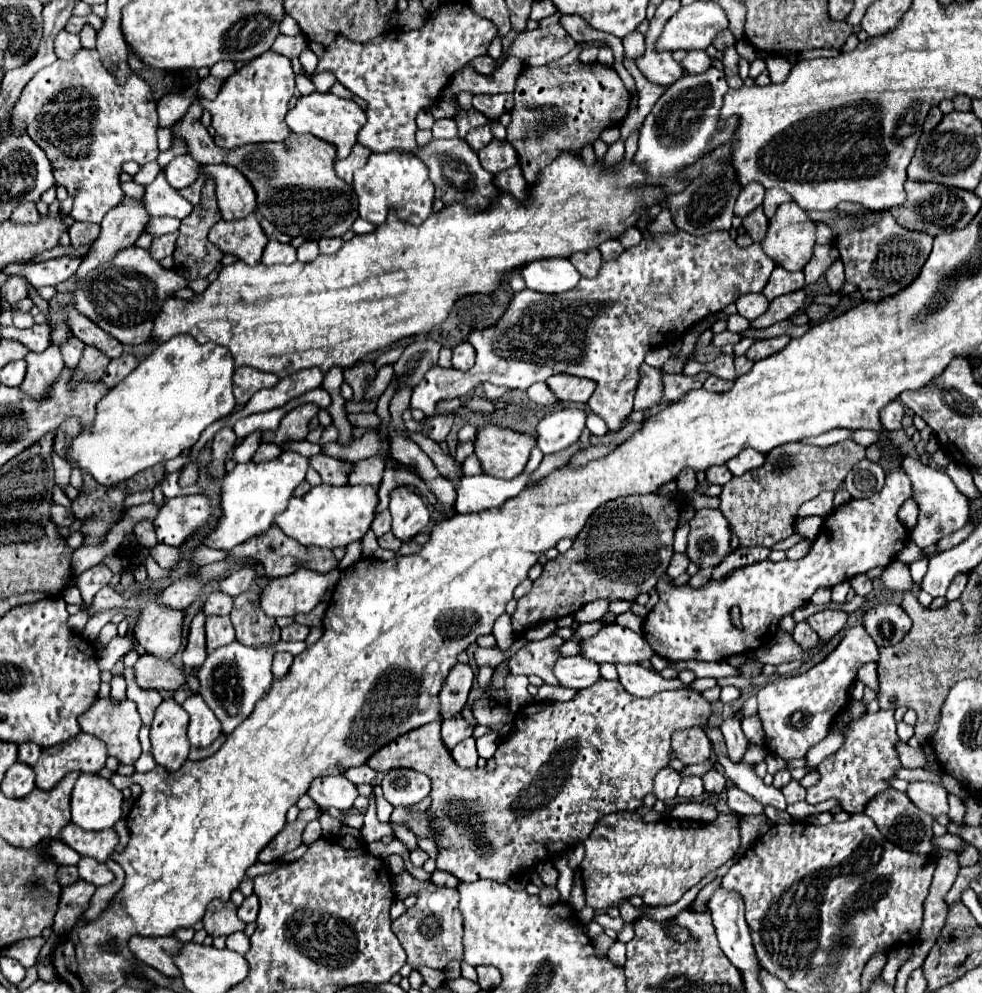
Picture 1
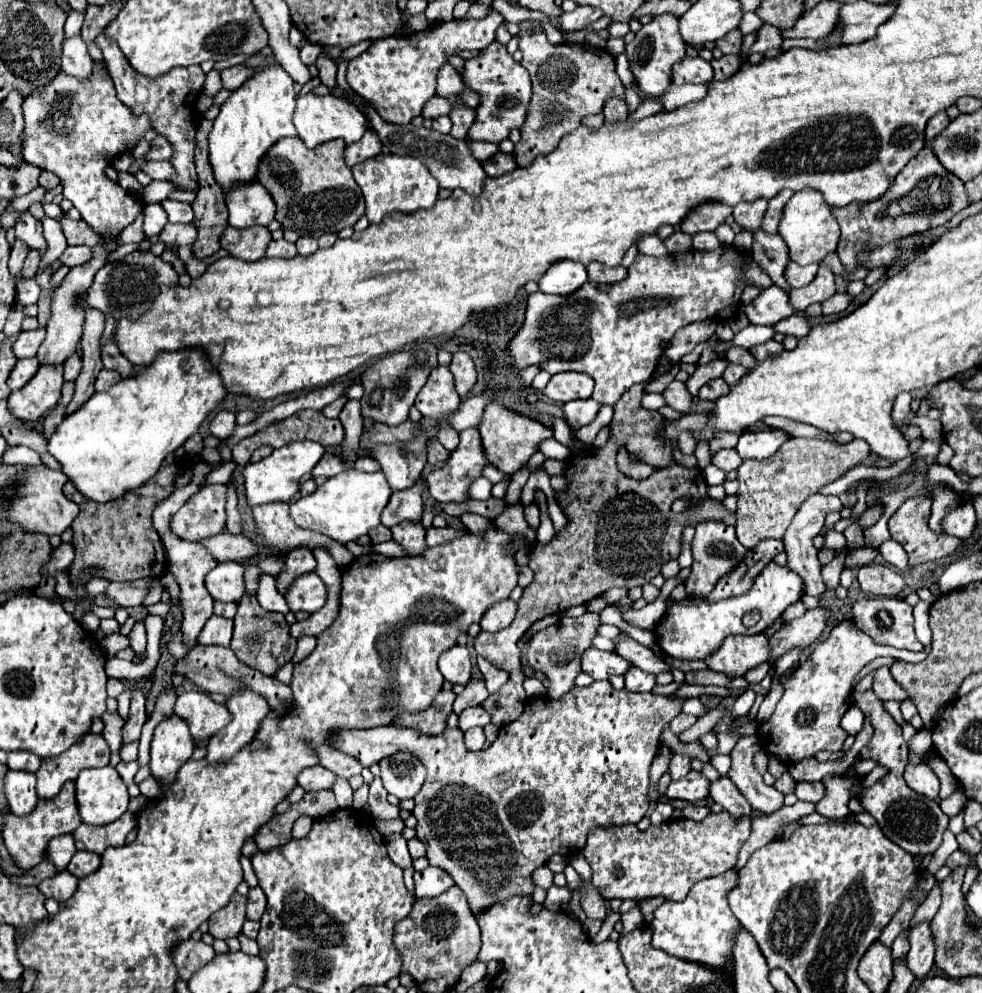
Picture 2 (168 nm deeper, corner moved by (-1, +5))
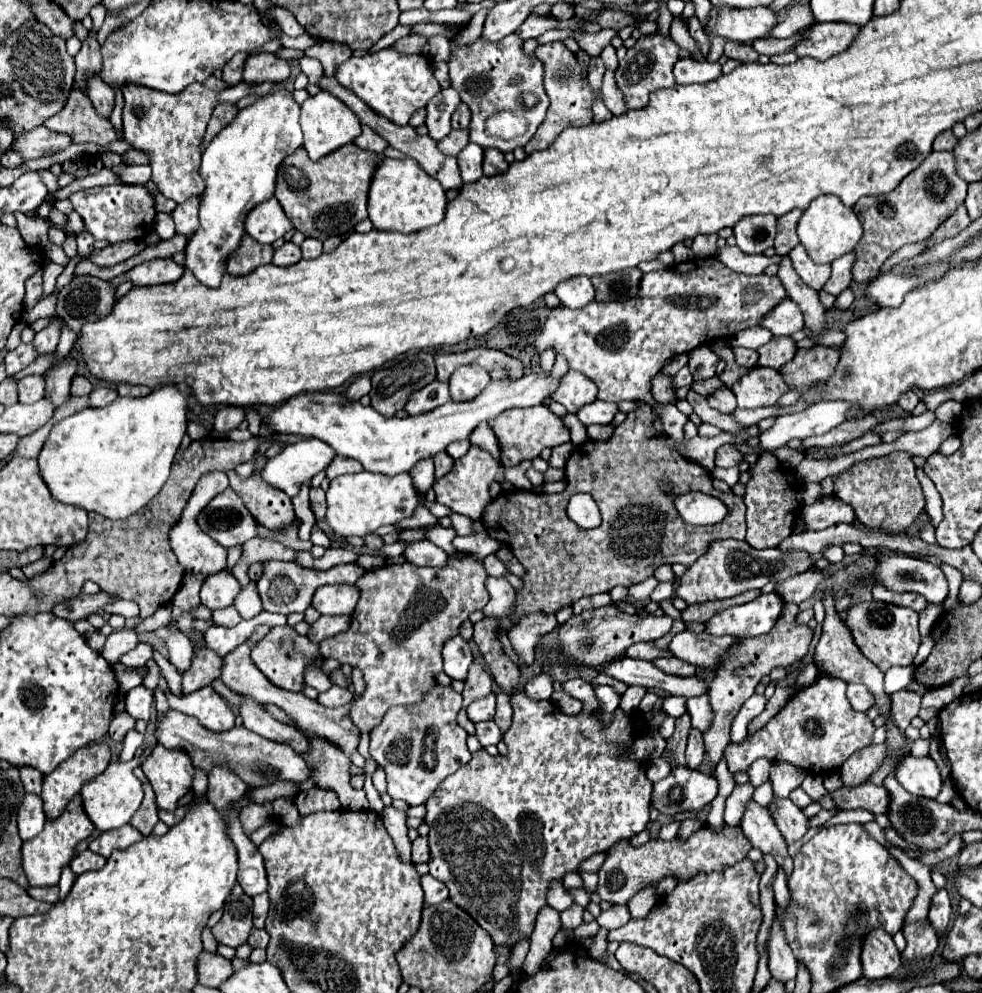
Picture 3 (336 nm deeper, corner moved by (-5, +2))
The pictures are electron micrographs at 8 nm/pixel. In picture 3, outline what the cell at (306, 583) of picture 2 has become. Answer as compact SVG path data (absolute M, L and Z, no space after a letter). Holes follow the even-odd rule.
M323 585L317 587L311 605L321 615L351 615L357 605L357 589L353 585Z

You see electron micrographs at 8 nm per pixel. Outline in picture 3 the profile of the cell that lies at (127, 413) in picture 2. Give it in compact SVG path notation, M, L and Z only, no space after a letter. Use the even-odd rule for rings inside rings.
M165 385L147 397L117 397L107 407L89 407L61 419L49 433L37 463L51 495L107 519L137 513L169 477L173 455L187 433L191 387Z

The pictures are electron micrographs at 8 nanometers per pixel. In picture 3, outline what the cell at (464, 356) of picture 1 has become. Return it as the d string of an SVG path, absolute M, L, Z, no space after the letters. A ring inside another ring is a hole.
M461 365L449 379L453 401L469 401L489 383L489 373L479 365Z

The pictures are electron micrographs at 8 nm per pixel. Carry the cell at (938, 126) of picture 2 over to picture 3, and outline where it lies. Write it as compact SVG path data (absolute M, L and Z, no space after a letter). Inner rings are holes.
M947 129L947 131L943 131L943 133L937 135L937 139L933 143L933 149L935 151L951 151L955 145L957 145L957 137L953 135L951 129Z

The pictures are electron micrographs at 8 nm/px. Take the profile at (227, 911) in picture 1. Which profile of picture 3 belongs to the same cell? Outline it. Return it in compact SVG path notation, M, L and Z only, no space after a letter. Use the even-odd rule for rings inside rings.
M231 895L227 899L223 917L211 929L219 943L229 945L229 947L239 947L247 941L249 931L253 929L253 923L251 923L253 909L251 909L251 905L253 905L253 901L247 895L241 895L241 897Z

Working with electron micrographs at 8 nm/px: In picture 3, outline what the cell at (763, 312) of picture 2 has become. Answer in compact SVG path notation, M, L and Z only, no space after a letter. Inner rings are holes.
M783 299L763 317L759 325L769 329L773 335L791 335L803 329L803 313L791 299Z

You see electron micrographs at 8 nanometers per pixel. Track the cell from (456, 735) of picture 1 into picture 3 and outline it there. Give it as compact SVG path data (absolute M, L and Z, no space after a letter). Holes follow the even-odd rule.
M489 693L487 697L479 699L479 701L473 701L469 707L467 707L467 715L473 723L479 723L479 721L491 721L495 717L495 693Z

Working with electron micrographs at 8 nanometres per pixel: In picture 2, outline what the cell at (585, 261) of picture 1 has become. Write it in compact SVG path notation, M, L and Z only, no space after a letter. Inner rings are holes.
M591 262L587 266L587 272L589 272L589 280L595 284L615 284L627 276L627 268L623 268L623 266L607 268L599 262Z

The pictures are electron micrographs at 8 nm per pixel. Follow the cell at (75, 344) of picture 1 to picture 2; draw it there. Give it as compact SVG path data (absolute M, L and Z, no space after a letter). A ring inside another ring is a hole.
M73 354L65 364L63 364L63 368L65 368L65 382L75 382L77 380L77 376L79 376L79 372L81 372L81 358L79 358L79 354Z

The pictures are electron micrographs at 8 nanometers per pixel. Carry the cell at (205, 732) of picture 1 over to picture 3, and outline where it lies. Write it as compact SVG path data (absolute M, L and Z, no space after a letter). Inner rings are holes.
M203 687L181 697L169 693L169 689L163 689L163 693L167 695L171 709L195 717L209 731L229 731L235 727L235 713L211 687Z

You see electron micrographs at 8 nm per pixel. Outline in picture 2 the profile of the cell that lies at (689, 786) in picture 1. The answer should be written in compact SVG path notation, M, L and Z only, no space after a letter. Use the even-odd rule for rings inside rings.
M691 770L687 776L673 780L667 790L665 796L667 798L679 798L679 800L687 800L687 802L697 802L697 800L705 800L709 798L709 780L703 776L703 772Z

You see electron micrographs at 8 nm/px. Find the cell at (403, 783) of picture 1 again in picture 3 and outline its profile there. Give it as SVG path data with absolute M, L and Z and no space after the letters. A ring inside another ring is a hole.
M437 685L419 705L391 707L383 721L371 731L369 753L379 767L383 767L387 775L387 793L393 799L403 799L409 805L425 803L447 775L455 773L459 765L471 759L465 745L467 733L455 721L459 707L459 693L455 693L453 687Z

